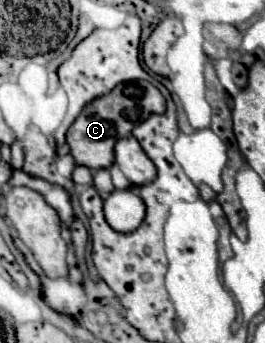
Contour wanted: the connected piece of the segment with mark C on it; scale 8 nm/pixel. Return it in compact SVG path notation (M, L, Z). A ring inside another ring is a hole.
M136 80L136 82L116 84L108 94L88 102L80 112L80 116L74 120L74 124L68 128L66 142L70 146L70 156L74 158L74 164L86 166L90 170L110 168L114 162L114 142L130 136L132 128L144 122L148 116L164 112L166 112L166 100L158 92L158 88L152 86L150 82Z

